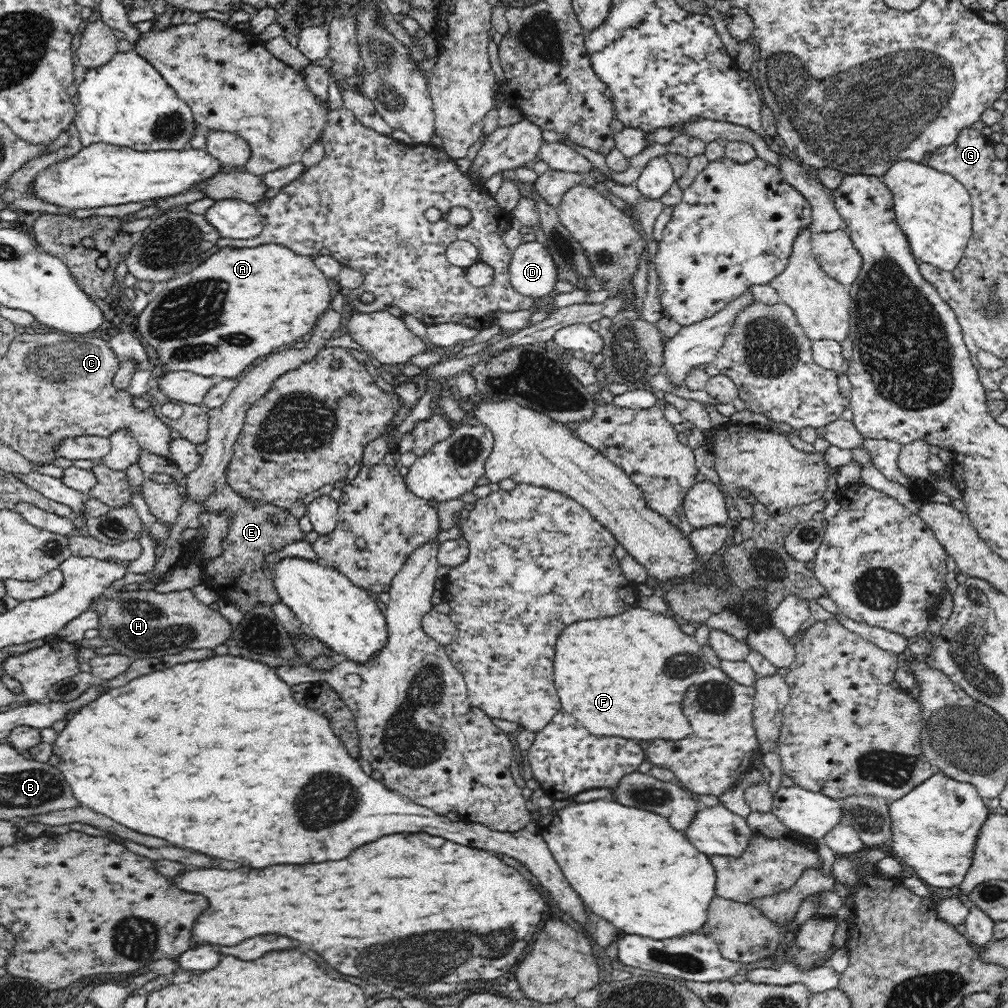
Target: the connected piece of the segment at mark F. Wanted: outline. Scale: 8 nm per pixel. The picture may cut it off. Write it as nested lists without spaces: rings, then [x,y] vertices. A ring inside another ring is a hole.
[[[640,607],[604,618],[584,620],[560,634],[556,644],[554,680],[566,714],[572,714],[596,736],[617,736],[628,740],[682,740],[692,732],[684,714],[684,696],[694,684],[694,676],[709,668],[701,646],[680,629],[674,617],[666,617]]]

